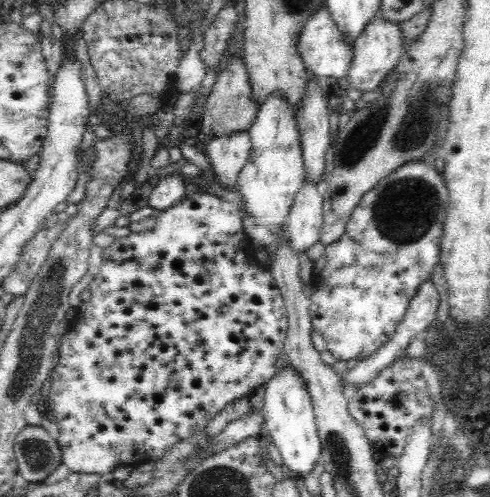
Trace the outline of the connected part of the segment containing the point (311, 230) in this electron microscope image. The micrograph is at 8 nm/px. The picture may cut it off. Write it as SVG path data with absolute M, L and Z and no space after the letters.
M303 179L285 219L284 231L295 251L305 251L319 241L324 224L323 195L317 192L317 181Z

